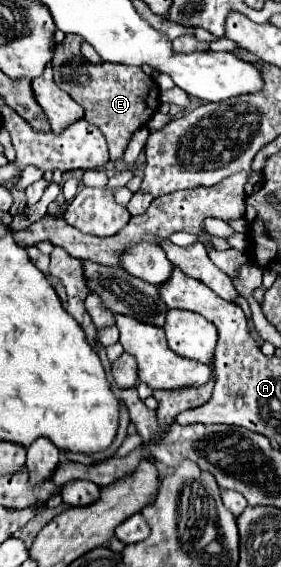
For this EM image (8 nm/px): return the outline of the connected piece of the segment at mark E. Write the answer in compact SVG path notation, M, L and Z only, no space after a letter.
M68 34L64 42L56 44L52 58L54 82L84 108L84 118L102 130L108 140L110 158L120 160L130 136L138 128L144 128L152 114L158 110L160 88L152 80L152 76L144 74L138 66L134 68L118 62L100 62L98 66L94 66L92 62L86 62L80 52L82 42L84 40L80 36Z

